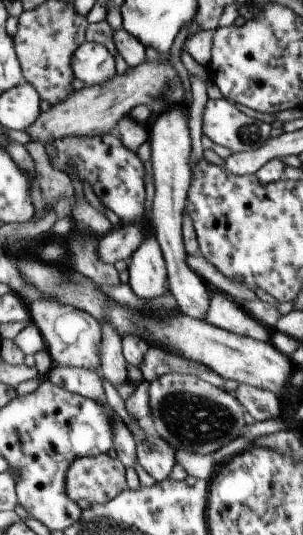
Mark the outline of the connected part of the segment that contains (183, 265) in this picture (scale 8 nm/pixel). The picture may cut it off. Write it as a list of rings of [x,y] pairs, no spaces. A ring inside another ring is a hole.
[[[180,104],[160,116],[151,119],[150,146],[152,161],[152,170],[154,175],[155,196],[152,204],[152,227],[156,242],[162,249],[168,272],[168,291],[176,299],[177,309],[190,318],[204,320],[210,302],[208,288],[204,284],[205,280],[196,274],[186,257],[189,255],[184,249],[182,241],[182,219],[187,200],[187,192],[191,184],[191,166],[190,166],[190,128],[189,110],[186,104]]]

